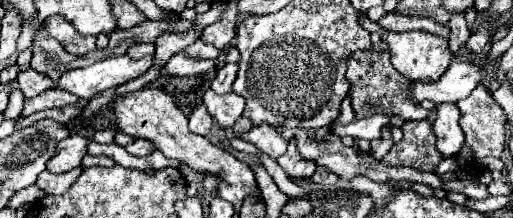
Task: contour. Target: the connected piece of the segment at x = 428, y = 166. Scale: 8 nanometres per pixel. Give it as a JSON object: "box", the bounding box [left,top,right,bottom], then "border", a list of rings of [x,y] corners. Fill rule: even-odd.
{"box":[382,120,442,172],"border":[[[408,120],[402,126],[402,140],[394,144],[394,148],[382,158],[384,164],[390,166],[410,166],[416,170],[434,172],[442,156],[434,146],[434,132],[428,120]]]}

